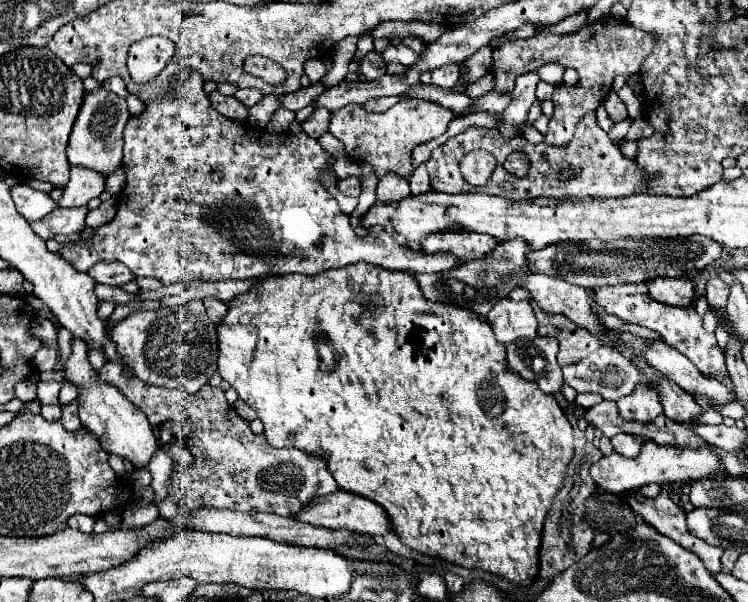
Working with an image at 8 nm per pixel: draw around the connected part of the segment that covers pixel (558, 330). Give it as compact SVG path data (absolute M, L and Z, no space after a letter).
M534 310L538 318L538 330L542 336L554 336L560 342L558 364L570 366L592 354L600 348L600 342L588 332L568 322L568 318L560 314L544 314L542 310Z

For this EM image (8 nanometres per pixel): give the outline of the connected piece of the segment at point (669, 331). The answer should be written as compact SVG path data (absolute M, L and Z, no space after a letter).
M646 282L640 284L620 284L620 286L602 286L602 288L592 288L588 290L588 298L594 300L604 312L618 316L624 322L632 322L638 326L646 326L658 334L662 334L664 342L668 342L668 346L680 350L682 354L686 354L686 358L696 364L696 368L706 374L708 378L716 378L722 384L726 384L728 388L732 388L732 380L724 368L724 354L720 352L714 334L708 334L702 328L702 318L698 316L698 312L694 310L694 306L668 306L662 302L656 302L650 298Z

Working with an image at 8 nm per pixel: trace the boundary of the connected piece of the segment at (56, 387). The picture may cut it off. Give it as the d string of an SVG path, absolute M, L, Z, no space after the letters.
M38 382L38 400L40 400L40 404L60 406L60 402L58 402L60 386L62 386L62 382Z

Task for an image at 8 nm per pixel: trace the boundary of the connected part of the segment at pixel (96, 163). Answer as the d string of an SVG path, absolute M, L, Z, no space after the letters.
M106 88L86 92L82 108L76 116L74 128L70 132L68 162L98 170L102 174L114 172L118 166L122 166L122 132L124 132L128 118L130 114L128 114L126 100L120 98L118 94L108 92Z

